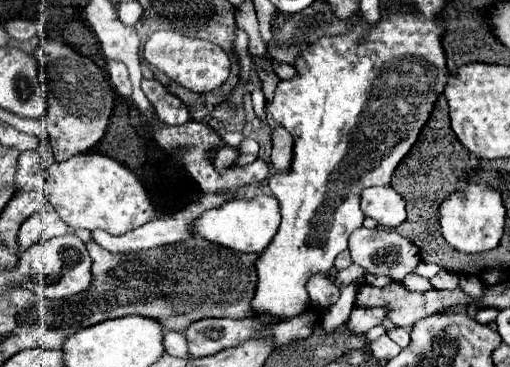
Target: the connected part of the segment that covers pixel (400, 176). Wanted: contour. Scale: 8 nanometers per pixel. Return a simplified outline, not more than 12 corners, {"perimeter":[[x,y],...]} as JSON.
{"perimeter":[[447,98],[397,166],[407,200],[393,228],[443,268],[439,206],[457,190],[471,154],[457,142]]}

